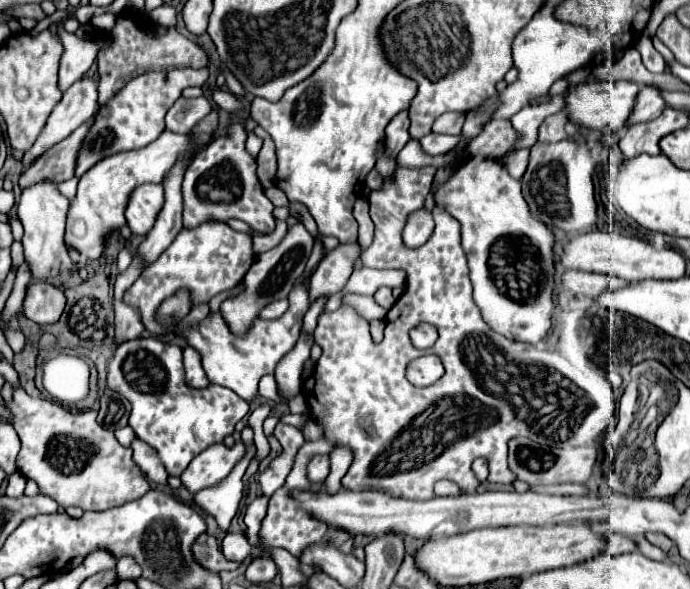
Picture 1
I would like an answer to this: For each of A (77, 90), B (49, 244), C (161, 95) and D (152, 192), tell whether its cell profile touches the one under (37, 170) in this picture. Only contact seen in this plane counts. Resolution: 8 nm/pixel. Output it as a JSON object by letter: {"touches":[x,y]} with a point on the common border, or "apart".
{"A":{"touches":[65,139]},"B":{"touches":[40,182]},"C":{"touches":[80,146]},"D":"apart"}

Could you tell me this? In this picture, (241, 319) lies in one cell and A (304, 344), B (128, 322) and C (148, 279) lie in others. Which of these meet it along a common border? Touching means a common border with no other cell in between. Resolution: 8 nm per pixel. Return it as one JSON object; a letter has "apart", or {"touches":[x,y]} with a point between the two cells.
{"A":"apart","B":"apart","C":{"touches":[249,268]}}

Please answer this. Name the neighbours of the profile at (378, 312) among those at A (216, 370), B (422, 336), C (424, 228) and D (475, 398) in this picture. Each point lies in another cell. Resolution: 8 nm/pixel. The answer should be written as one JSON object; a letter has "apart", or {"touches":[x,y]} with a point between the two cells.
{"A":"apart","B":"apart","C":"apart","D":{"touches":[356,311]}}

